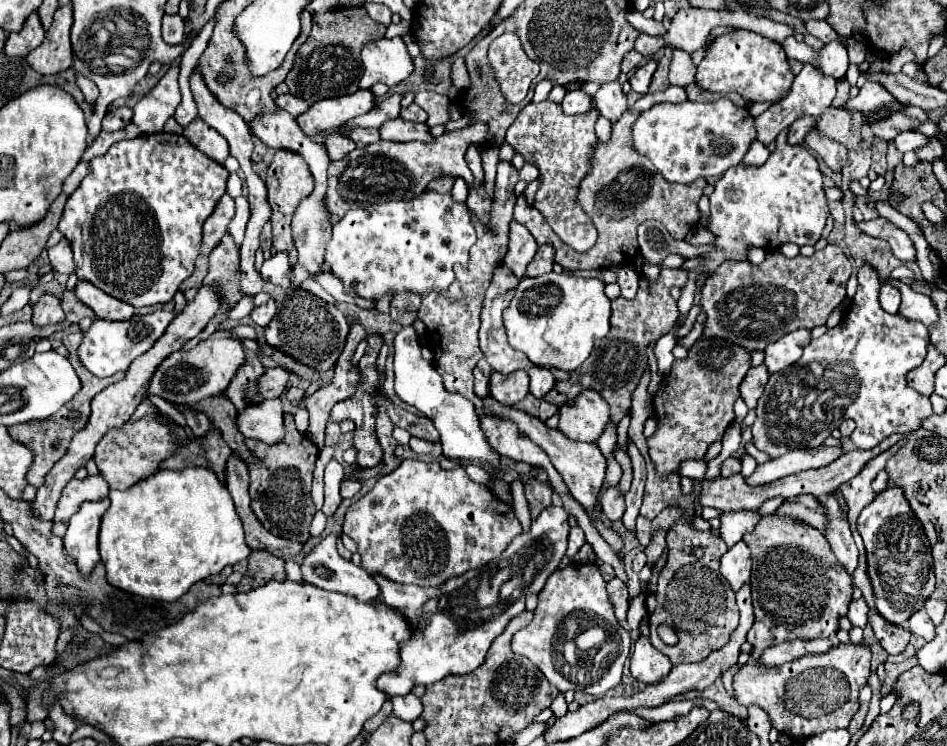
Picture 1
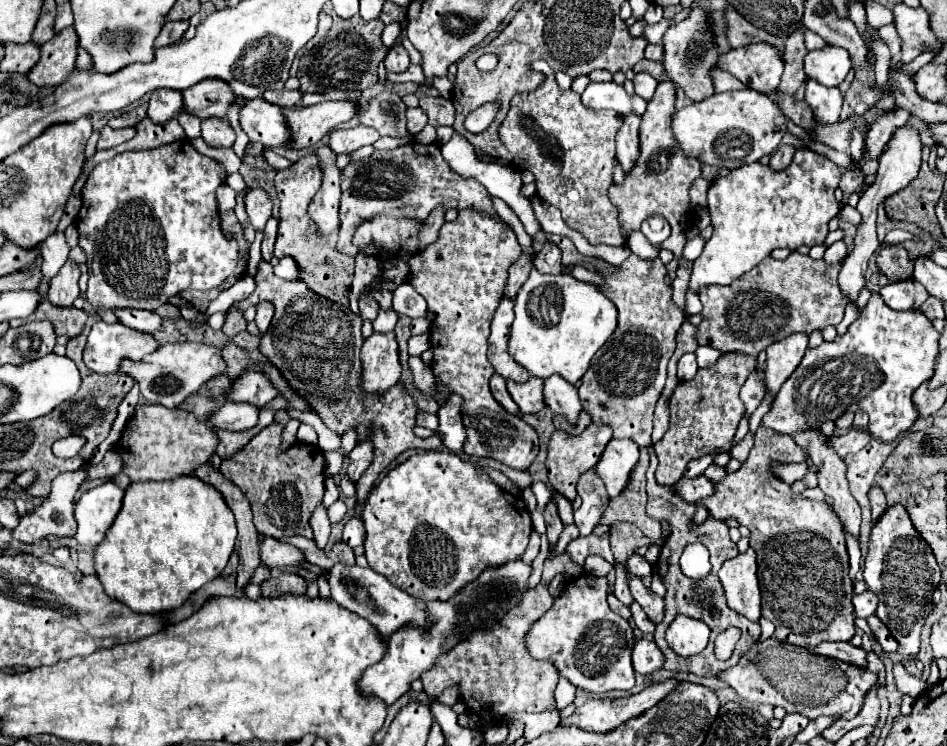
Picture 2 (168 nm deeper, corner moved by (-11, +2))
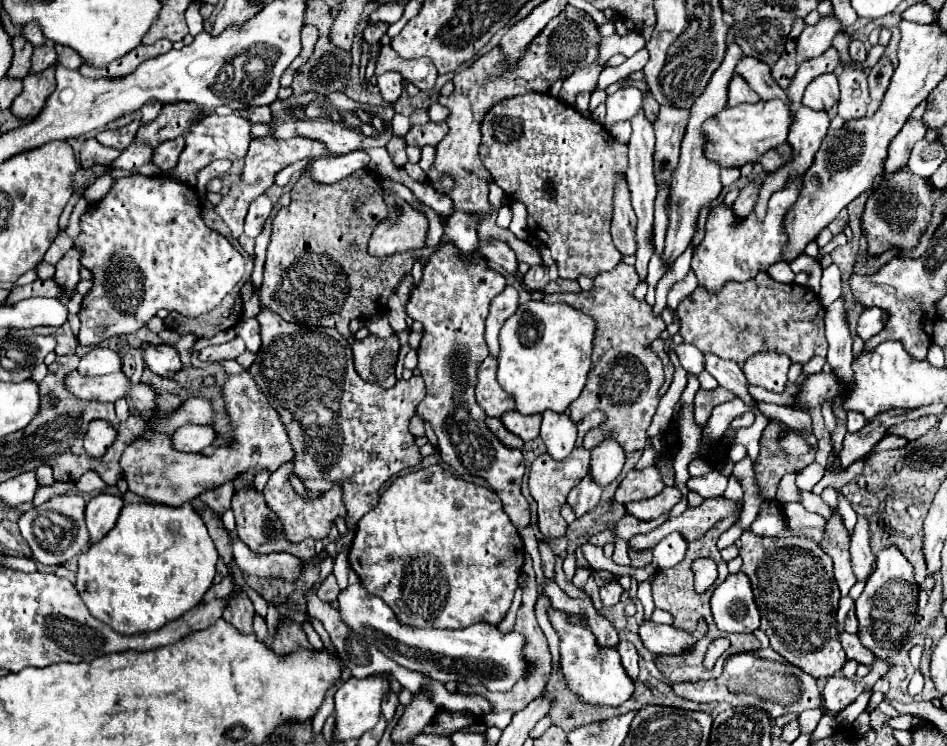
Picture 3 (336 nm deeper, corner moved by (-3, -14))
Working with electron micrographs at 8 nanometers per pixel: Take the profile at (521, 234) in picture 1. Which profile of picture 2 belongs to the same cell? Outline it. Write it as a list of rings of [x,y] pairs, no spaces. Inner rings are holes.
[[[532,254],[532,256],[520,256],[520,260],[510,266],[508,282],[506,282],[506,288],[504,288],[504,296],[506,296],[506,298],[514,300],[514,296],[516,296],[518,290],[520,290],[520,286],[526,282],[528,272],[530,272],[530,264],[528,264],[528,262],[532,262],[532,258],[534,258],[534,254]]]

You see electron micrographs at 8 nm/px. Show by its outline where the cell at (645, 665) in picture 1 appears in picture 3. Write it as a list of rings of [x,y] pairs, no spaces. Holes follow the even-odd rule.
[[[620,640],[616,648],[618,648],[620,656],[622,656],[622,666],[624,666],[626,674],[628,674],[632,680],[636,680],[640,668],[638,668],[638,652],[636,652],[634,644],[632,644],[632,642],[626,642],[626,640]]]

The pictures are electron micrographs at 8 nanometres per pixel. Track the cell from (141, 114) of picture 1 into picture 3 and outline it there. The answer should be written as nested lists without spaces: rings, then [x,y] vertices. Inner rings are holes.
[[[144,104],[140,112],[142,112],[142,124],[150,124],[162,112],[162,104]]]

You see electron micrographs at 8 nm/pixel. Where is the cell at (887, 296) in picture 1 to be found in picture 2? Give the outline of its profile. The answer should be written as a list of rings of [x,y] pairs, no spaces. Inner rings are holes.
[[[916,280],[888,284],[878,294],[884,300],[884,304],[890,306],[892,310],[918,310],[928,298],[928,292]]]

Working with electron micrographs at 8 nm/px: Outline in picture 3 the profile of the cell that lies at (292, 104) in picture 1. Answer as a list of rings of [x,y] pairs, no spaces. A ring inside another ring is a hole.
[[[250,106],[250,108],[240,110],[240,114],[244,114],[252,124],[256,124],[256,122],[270,122],[272,120],[270,106]]]

